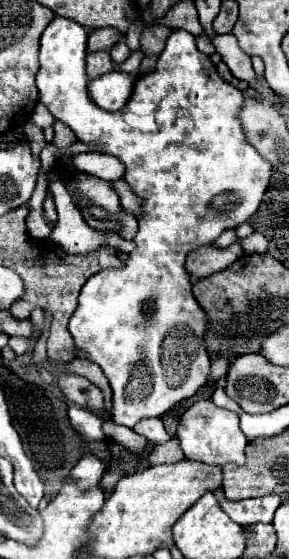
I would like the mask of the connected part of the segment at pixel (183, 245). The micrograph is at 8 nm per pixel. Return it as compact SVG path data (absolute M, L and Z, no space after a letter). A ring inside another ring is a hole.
M56 17L40 39L40 71L36 75L36 85L48 111L66 123L78 141L96 145L98 153L108 153L122 161L126 167L122 179L130 185L134 195L142 199L142 213L138 217L140 229L134 237L136 249L128 255L124 267L104 269L84 283L78 307L68 321L76 349L84 353L86 359L100 365L110 381L114 393L112 419L118 425L132 427L144 417L162 417L168 409L192 397L204 385L210 371L210 357L204 347L206 313L192 295L190 273L185 267L186 253L211 244L224 229L238 227L252 217L270 183L272 167L244 139L238 121L244 97L216 73L210 57L198 51L194 35L180 29L168 37L166 47L158 57L168 59L168 81L160 81L160 69L142 75L136 81L132 99L120 111L104 111L90 99L86 39L88 31L82 25L72 19Z

